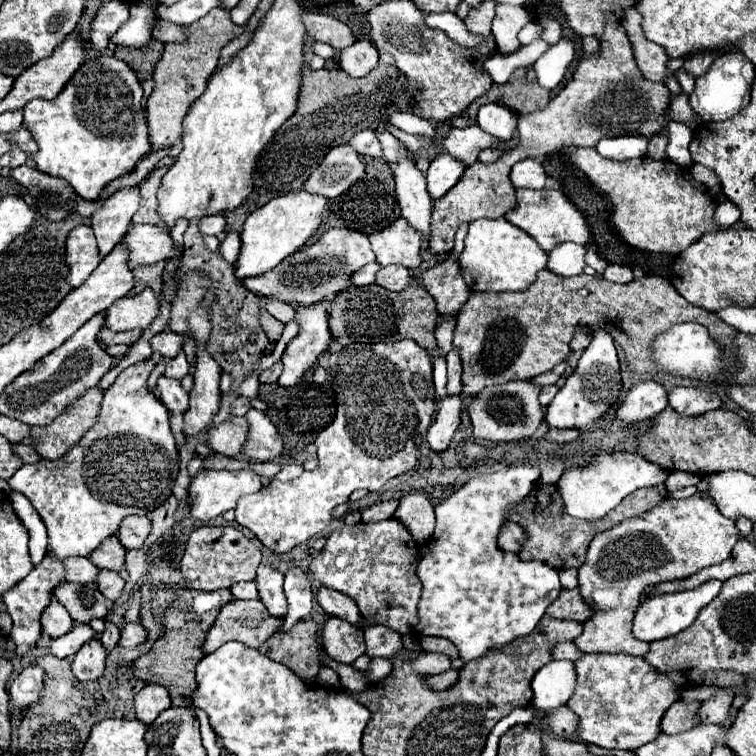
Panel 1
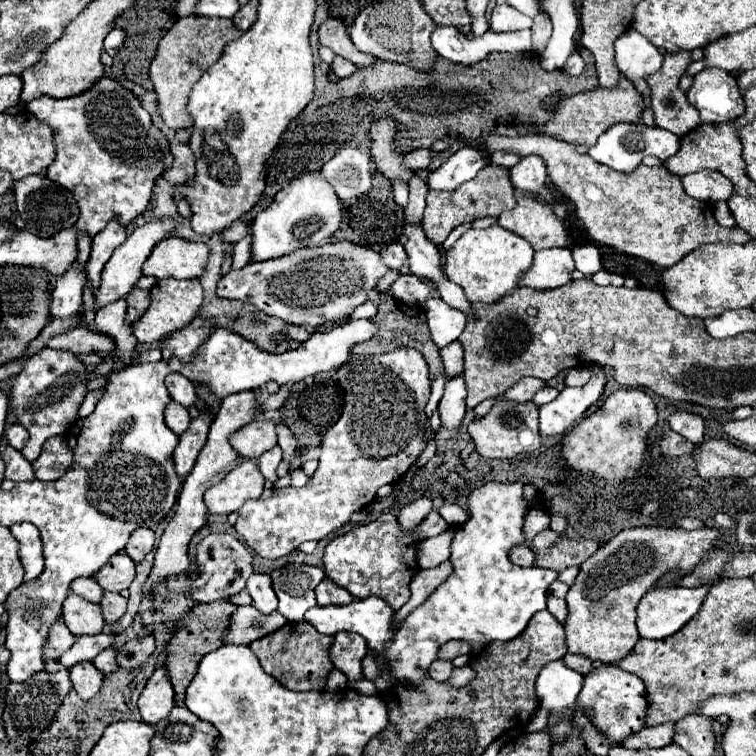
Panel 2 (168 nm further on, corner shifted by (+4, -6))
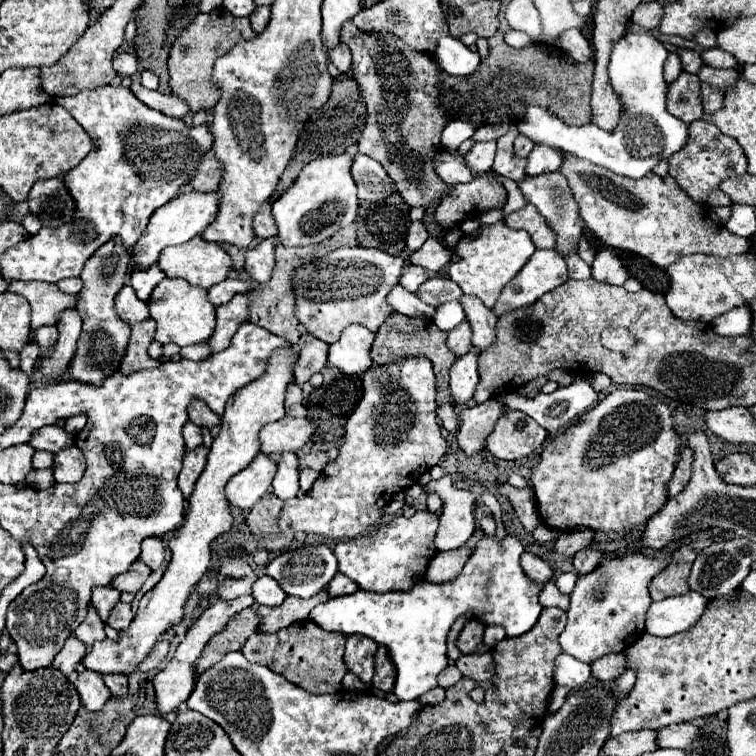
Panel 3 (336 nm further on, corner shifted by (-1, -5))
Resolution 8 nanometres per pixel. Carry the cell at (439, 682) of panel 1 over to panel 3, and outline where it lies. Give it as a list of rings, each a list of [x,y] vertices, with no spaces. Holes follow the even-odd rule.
[[[466,654],[456,660],[458,670],[472,680],[488,680],[494,674],[494,664],[492,664],[492,654]]]

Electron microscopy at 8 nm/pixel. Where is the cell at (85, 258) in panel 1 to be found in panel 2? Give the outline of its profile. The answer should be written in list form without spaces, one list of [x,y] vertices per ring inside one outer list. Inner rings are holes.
[[[73,263],[71,271],[57,279],[51,295],[51,317],[57,319],[77,319],[81,313],[81,295],[87,285],[85,271]]]

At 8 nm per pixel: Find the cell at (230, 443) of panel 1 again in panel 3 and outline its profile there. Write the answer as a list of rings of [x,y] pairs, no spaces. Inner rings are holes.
[[[284,416],[278,422],[266,424],[260,430],[260,452],[262,454],[282,454],[300,450],[314,434],[316,426],[308,418]]]

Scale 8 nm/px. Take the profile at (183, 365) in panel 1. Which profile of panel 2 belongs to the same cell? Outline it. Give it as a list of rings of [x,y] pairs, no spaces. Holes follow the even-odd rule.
[[[171,373],[171,375],[165,379],[165,385],[167,385],[171,397],[173,397],[181,407],[189,409],[191,405],[195,405],[197,393],[195,393],[193,383],[191,383],[187,377],[183,377],[183,375],[179,375],[179,373]]]

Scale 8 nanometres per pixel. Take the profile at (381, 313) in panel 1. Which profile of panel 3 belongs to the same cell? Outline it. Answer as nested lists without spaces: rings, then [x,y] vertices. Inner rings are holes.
[[[392,314],[388,320],[378,328],[376,340],[370,350],[370,358],[376,364],[382,362],[392,362],[396,358],[406,358],[406,356],[426,356],[434,364],[434,374],[436,374],[436,402],[452,402],[450,390],[448,390],[448,372],[456,360],[456,356],[448,350],[446,346],[446,332],[438,330],[430,318],[410,318],[404,314]]]

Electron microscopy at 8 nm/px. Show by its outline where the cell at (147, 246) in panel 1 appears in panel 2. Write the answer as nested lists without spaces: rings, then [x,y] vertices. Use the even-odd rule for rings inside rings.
[[[169,237],[157,243],[143,265],[143,275],[153,275],[157,279],[197,279],[207,267],[209,253],[205,243]]]

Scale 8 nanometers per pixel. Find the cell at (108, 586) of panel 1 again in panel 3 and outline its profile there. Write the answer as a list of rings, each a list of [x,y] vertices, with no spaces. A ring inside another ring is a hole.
[[[118,602],[114,608],[112,608],[112,612],[110,612],[110,618],[108,618],[108,626],[112,626],[114,630],[122,630],[122,628],[126,628],[130,622],[132,622],[132,608],[130,608],[130,604],[126,604],[126,602]]]

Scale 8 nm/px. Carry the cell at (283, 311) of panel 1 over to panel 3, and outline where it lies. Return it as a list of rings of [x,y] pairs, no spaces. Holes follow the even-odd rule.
[[[308,336],[308,340],[302,344],[302,348],[298,352],[298,360],[294,364],[294,382],[298,386],[308,382],[312,374],[322,372],[322,368],[326,366],[326,350],[328,350],[326,342]]]

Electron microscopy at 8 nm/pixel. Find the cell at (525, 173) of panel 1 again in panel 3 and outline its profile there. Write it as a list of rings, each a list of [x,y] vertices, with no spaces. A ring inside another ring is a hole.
[[[536,144],[534,150],[530,152],[530,156],[526,158],[526,176],[540,176],[540,174],[548,174],[548,172],[556,172],[560,168],[560,160],[562,160],[562,152],[552,148],[552,146],[544,146],[544,144]]]

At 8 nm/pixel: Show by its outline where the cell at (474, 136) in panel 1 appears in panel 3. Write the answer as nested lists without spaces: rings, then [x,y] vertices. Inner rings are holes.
[[[562,152],[562,166],[560,172],[568,180],[568,186],[576,198],[576,204],[580,206],[580,216],[584,224],[608,246],[616,250],[626,250],[634,252],[638,256],[648,258],[660,268],[668,268],[672,262],[686,254],[716,254],[716,256],[732,256],[732,254],[742,254],[748,252],[750,240],[736,236],[724,228],[724,224],[716,224],[710,216],[710,208],[706,208],[700,202],[694,202],[690,196],[684,194],[684,190],[676,184],[672,176],[656,176],[656,174],[646,174],[644,178],[626,178],[618,176],[602,166],[596,166],[588,160],[582,160],[574,154]]]

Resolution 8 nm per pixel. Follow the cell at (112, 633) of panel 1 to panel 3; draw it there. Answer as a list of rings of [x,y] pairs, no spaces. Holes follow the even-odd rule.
[[[104,674],[104,682],[110,688],[112,696],[124,696],[128,692],[128,676],[126,674]]]

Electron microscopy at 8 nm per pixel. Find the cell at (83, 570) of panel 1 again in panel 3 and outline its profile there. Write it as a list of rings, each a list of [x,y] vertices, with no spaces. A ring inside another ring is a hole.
[[[94,586],[92,590],[92,604],[98,610],[100,618],[106,622],[112,606],[120,600],[120,592],[112,586]]]

